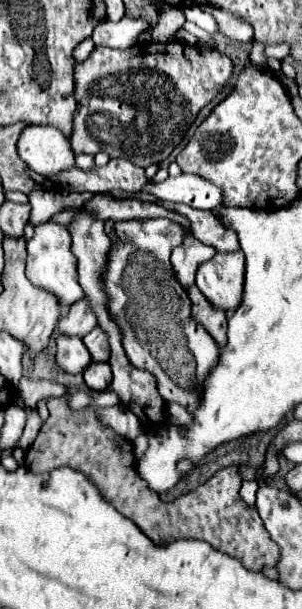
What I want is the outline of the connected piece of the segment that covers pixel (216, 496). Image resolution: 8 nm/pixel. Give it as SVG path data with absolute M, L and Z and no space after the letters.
M69 394L61 398L49 398L47 406L49 418L45 420L37 440L25 454L25 466L31 472L49 472L59 466L69 466L77 472L83 472L95 482L101 496L109 504L113 504L113 508L133 520L141 528L141 532L155 544L169 544L177 538L197 538L209 542L225 554L239 558L253 572L261 572L265 566L277 566L279 546L269 538L255 506L247 506L239 496L241 476L237 466L219 470L197 490L177 498L175 502L165 504L139 478L135 470L137 458L133 452L133 444L125 436L117 434L113 428L105 426L97 418L95 406L73 410L69 406Z

